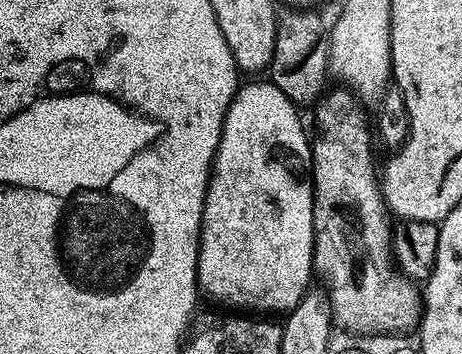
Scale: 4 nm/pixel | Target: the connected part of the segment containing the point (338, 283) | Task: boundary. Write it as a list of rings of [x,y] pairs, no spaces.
[[[328,88],[313,105],[315,133],[313,129],[310,138],[315,191],[313,265],[327,280],[331,315],[338,328],[340,325],[343,329],[373,329],[377,333],[414,330],[423,316],[423,298],[420,286],[393,266],[390,252],[393,233],[387,230],[388,214],[375,157],[371,154],[373,125],[370,120],[367,122],[364,102],[351,89],[340,88]]]

